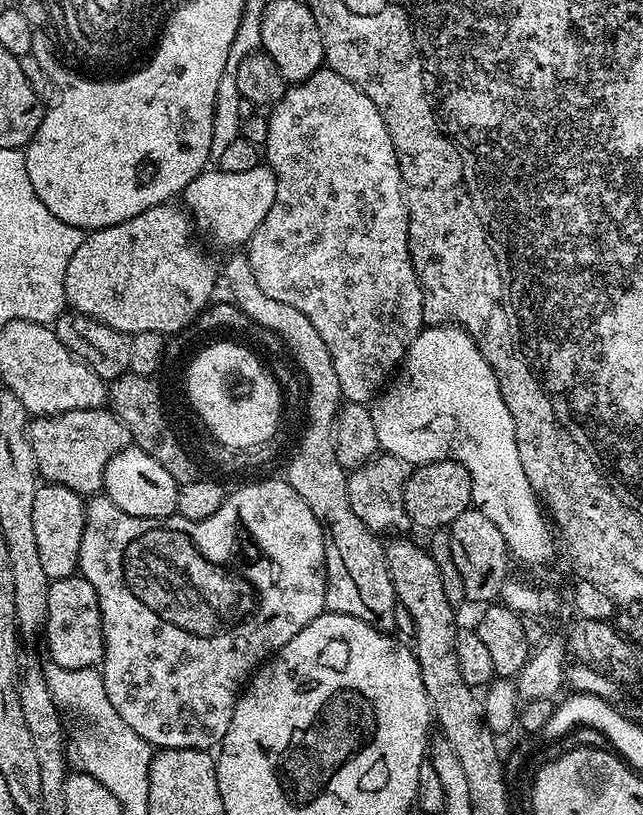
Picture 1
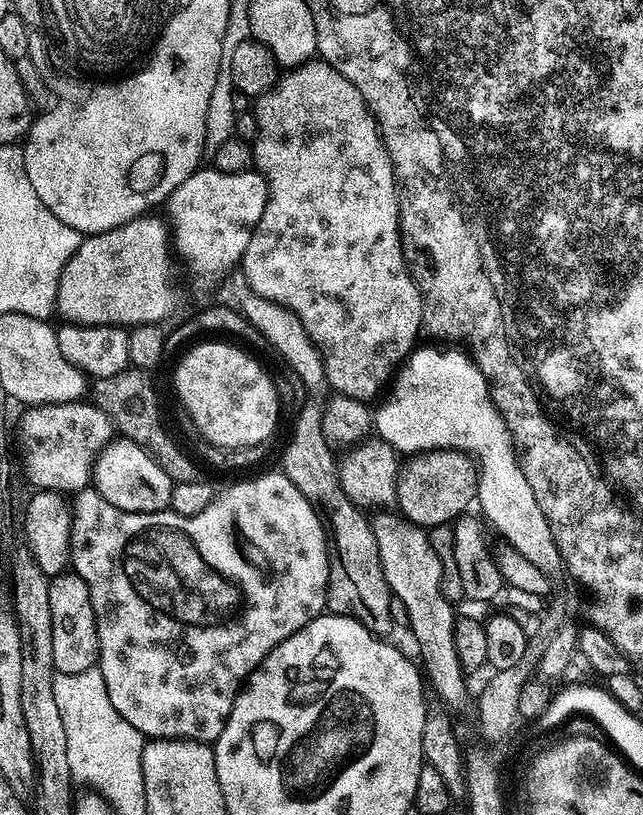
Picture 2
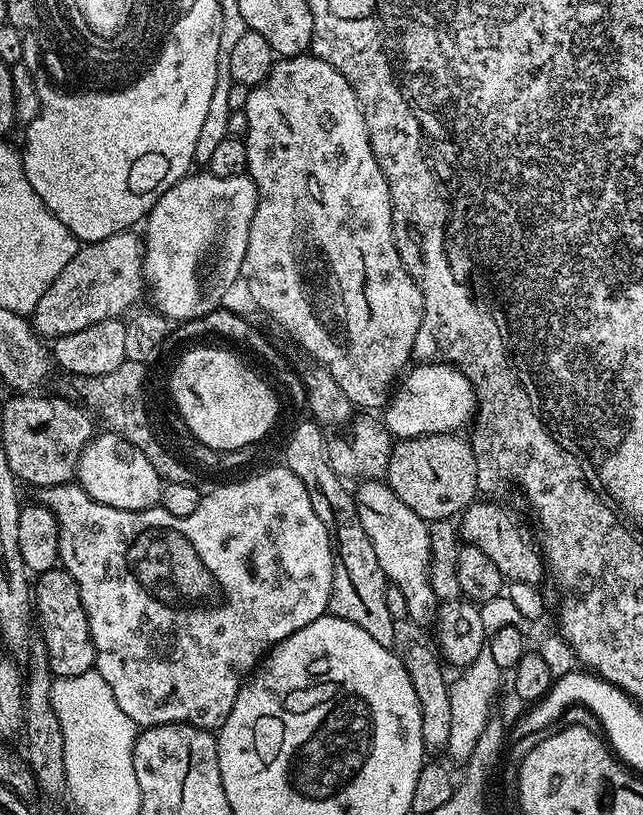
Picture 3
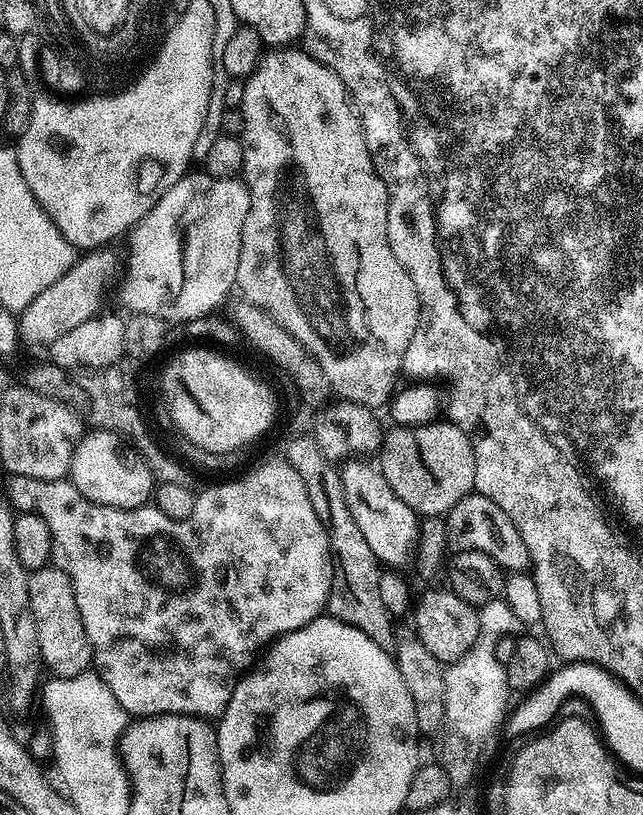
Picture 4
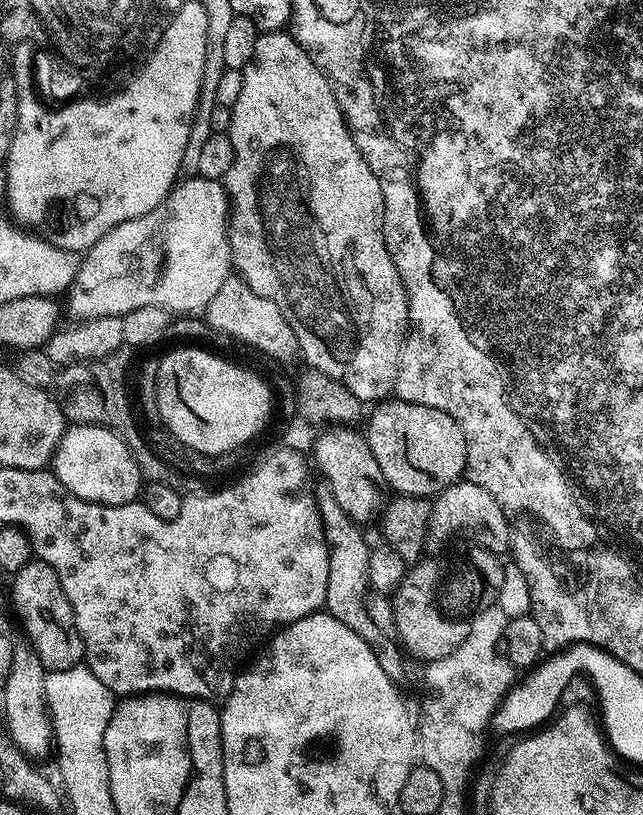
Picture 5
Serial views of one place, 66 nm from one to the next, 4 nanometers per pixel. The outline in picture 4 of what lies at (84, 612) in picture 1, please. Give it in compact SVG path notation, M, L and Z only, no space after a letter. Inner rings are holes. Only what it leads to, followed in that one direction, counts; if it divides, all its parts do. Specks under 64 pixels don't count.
M49 566L39 568L29 575L30 610L34 610L34 626L38 626L38 646L42 650L45 669L52 676L74 678L74 674L82 674L93 667L92 647L86 638L86 626L82 626L82 614L78 614L78 602L74 602L74 586L70 586L70 578L61 568Z

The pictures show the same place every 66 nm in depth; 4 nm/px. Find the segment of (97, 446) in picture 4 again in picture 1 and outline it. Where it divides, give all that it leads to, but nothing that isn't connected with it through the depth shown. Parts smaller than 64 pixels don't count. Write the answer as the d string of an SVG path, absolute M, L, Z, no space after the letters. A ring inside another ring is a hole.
M135 446L123 448L114 454L104 471L103 495L110 497L118 510L126 510L126 514L134 514L138 518L173 515L176 512L179 489L180 485L170 470L162 466L162 462Z

